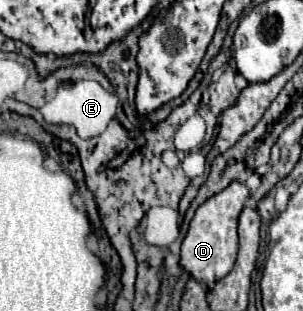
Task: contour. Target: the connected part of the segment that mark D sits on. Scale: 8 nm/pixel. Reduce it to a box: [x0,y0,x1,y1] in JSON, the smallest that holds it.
[179,183,249,285]

